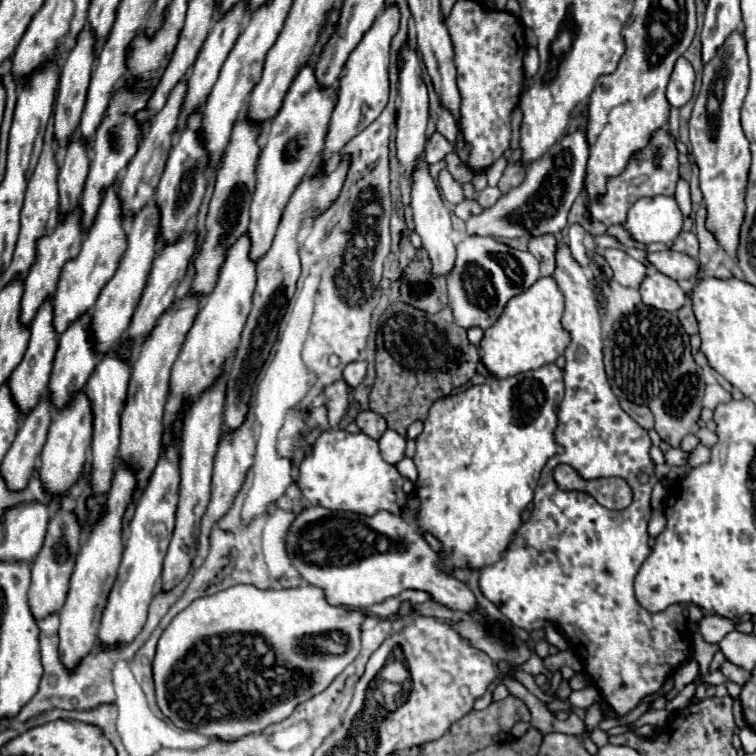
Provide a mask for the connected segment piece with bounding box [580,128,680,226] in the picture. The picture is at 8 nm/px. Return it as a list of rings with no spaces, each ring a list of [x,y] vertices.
[[[658,128],[652,136],[650,136],[650,142],[646,148],[642,148],[640,152],[636,152],[628,166],[624,168],[624,172],[620,172],[618,176],[612,176],[608,178],[606,182],[606,192],[598,196],[598,200],[590,200],[588,192],[582,190],[580,198],[584,202],[584,206],[590,210],[592,218],[596,222],[602,222],[606,226],[612,226],[612,224],[622,224],[624,222],[624,216],[628,212],[628,208],[640,200],[640,198],[646,198],[646,196],[674,196],[674,190],[676,190],[676,184],[680,180],[678,176],[678,150],[676,150],[676,144],[672,140],[672,136]]]

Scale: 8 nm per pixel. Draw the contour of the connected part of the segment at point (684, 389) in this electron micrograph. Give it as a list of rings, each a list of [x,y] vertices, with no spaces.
[[[638,304],[630,314],[620,316],[614,322],[612,332],[608,334],[608,342],[604,346],[604,366],[606,366],[606,376],[612,386],[612,392],[618,396],[618,400],[630,400],[638,406],[650,408],[654,414],[656,432],[670,446],[678,446],[686,434],[698,430],[696,420],[702,410],[704,380],[702,380],[702,370],[696,366],[690,354],[690,338],[684,332],[682,324],[678,322],[676,314],[656,310],[646,304]]]

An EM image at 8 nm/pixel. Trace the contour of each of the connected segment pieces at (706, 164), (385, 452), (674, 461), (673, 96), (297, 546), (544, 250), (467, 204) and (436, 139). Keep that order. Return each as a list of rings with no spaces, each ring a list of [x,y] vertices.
[[[742,32],[728,36],[724,48],[720,48],[716,60],[704,66],[702,90],[696,98],[690,118],[690,142],[692,152],[700,168],[700,188],[706,204],[706,228],[722,246],[722,250],[738,260],[740,228],[746,214],[746,184],[750,170],[750,148],[740,126],[740,110],[748,92],[748,56]]]
[[[386,430],[378,442],[380,442],[380,454],[384,460],[388,460],[388,464],[396,464],[398,460],[404,458],[406,440],[398,432]]]
[[[670,448],[670,450],[664,452],[664,458],[666,458],[668,466],[682,466],[682,464],[686,464],[688,454],[682,452],[680,448]]]
[[[678,58],[674,72],[670,76],[670,84],[666,88],[666,98],[670,106],[680,108],[692,98],[692,86],[694,86],[694,70],[692,64],[686,58]]]
[[[310,506],[294,518],[286,536],[286,552],[300,576],[308,584],[322,588],[332,606],[364,610],[404,590],[422,590],[450,610],[470,612],[476,608],[474,594],[462,580],[440,568],[440,556],[418,528],[386,510],[374,516],[362,516]]]
[[[538,236],[528,242],[530,254],[540,262],[542,276],[552,276],[556,268],[556,248],[558,240],[556,236]]]
[[[464,200],[464,202],[460,202],[460,204],[454,208],[454,214],[456,214],[458,218],[462,218],[462,220],[468,220],[470,216],[480,214],[480,212],[482,212],[482,208],[476,204],[476,200]]]
[[[434,132],[428,142],[426,142],[426,150],[424,150],[424,160],[428,164],[434,164],[434,162],[440,162],[448,152],[452,152],[454,146],[438,132]]]

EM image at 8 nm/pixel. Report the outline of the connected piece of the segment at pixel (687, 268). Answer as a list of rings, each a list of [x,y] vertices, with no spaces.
[[[664,250],[664,252],[648,252],[648,262],[662,274],[670,276],[672,280],[688,280],[700,274],[698,262],[686,254]]]

